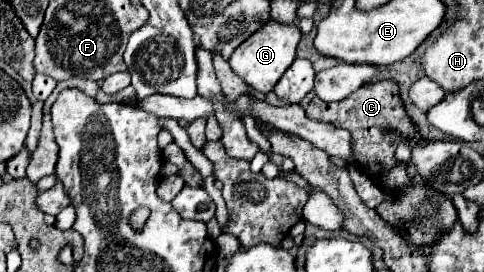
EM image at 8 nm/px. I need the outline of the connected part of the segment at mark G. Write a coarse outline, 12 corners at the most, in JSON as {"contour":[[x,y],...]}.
{"contour":[[269,20],[229,64],[267,94],[293,64],[303,34]]}

